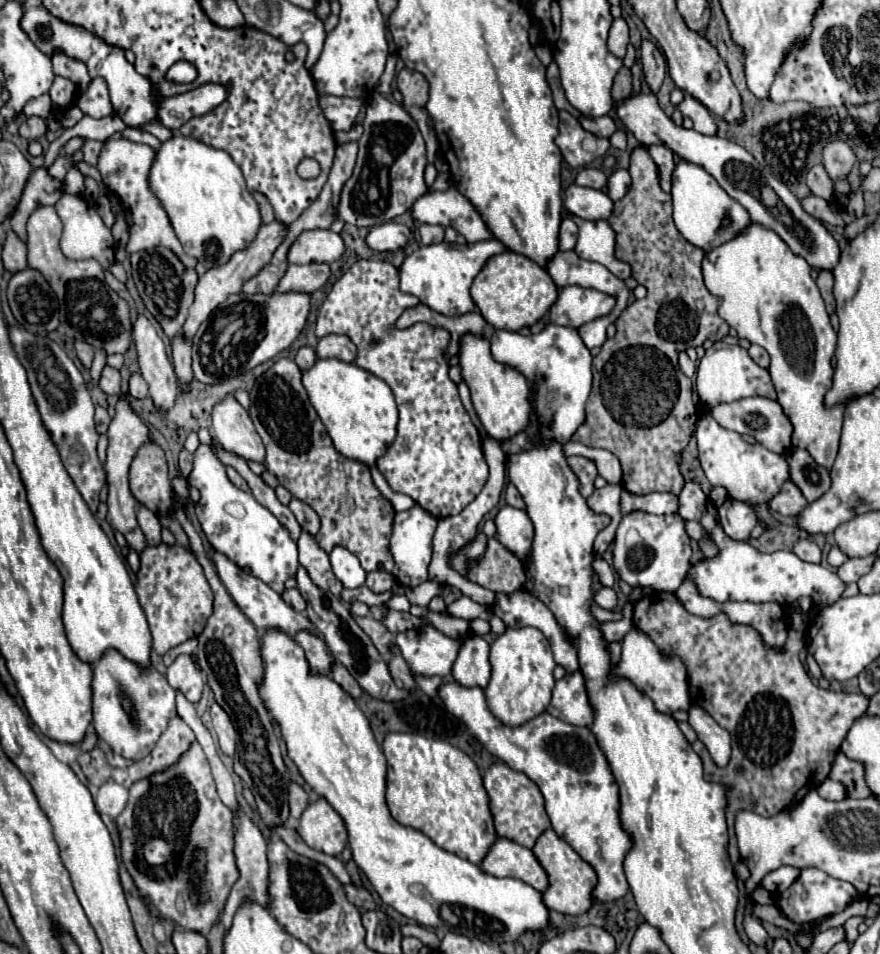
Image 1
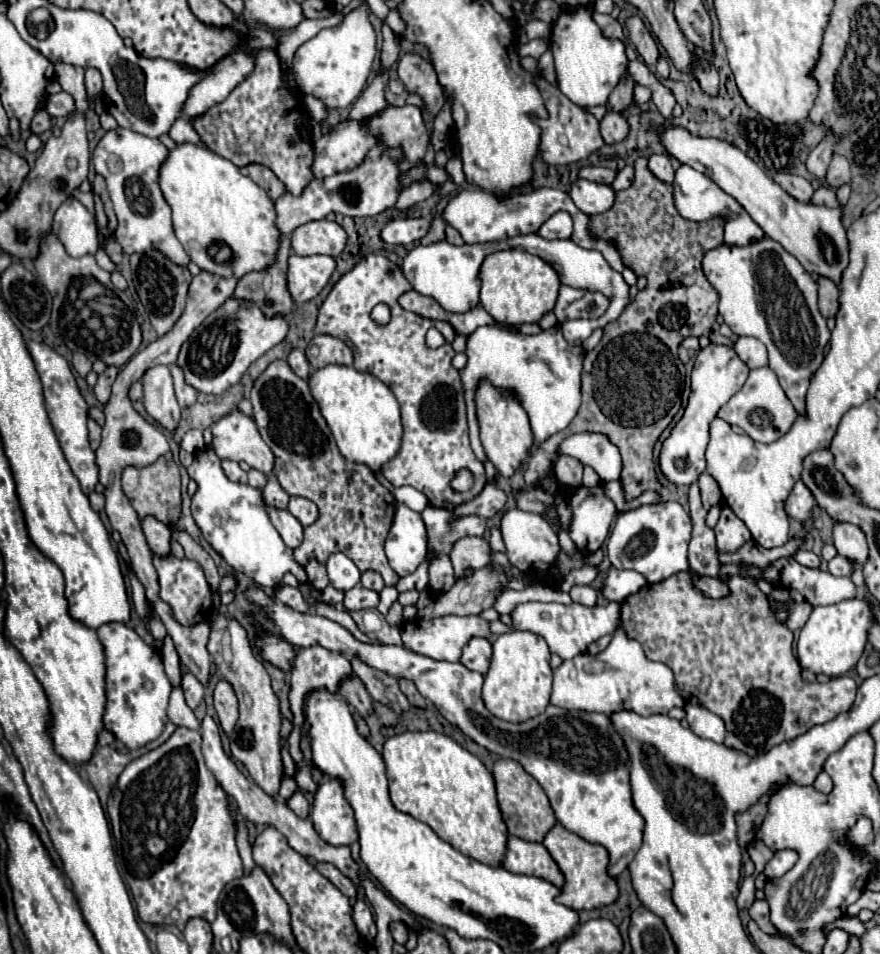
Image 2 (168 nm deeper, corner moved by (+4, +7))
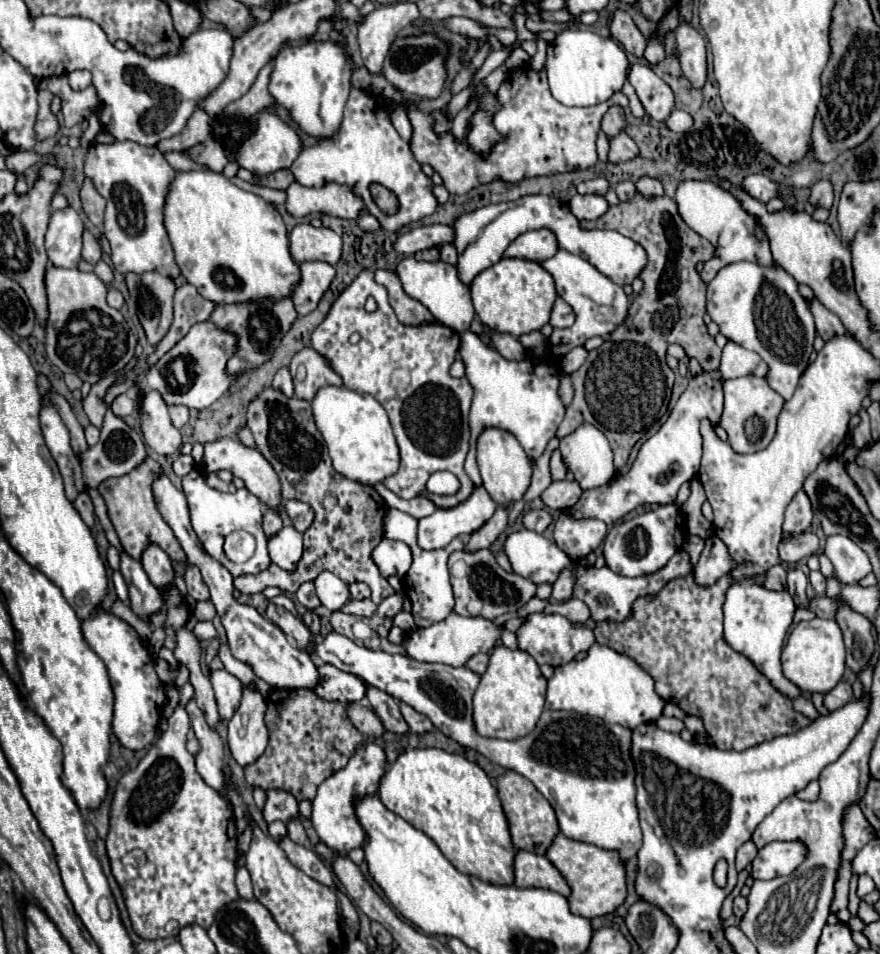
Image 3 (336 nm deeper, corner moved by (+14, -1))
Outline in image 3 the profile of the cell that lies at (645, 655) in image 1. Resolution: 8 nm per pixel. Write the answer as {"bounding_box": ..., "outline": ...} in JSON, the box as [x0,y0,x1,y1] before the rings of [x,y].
{"bounding_box":[547,644,663,728],"outline":[[[593,644],[581,662],[569,662],[555,668],[547,688],[547,710],[573,710],[589,714],[611,724],[637,728],[643,722],[655,722],[663,712],[663,700],[653,688],[653,678],[629,656],[603,644]]]}

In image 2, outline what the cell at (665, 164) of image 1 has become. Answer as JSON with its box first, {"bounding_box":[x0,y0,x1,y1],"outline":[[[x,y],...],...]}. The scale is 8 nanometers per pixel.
{"bounding_box":[649,154,673,182],"outline":[[[651,154],[649,156],[649,170],[663,182],[673,182],[673,166],[667,154]]]}

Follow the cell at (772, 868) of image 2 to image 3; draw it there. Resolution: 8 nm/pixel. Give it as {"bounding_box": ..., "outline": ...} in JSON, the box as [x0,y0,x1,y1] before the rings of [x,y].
{"bounding_box":[751,842,807,880],"outline":[[[769,842],[759,848],[757,858],[753,860],[751,876],[757,880],[771,880],[777,876],[789,876],[807,856],[805,844],[795,842]]]}

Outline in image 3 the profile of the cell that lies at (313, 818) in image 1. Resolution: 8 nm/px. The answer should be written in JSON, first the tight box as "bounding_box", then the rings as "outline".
{"bounding_box":[313,740,387,854],"outline":[[[365,740],[355,754],[349,758],[349,764],[337,772],[333,772],[323,784],[317,788],[317,796],[313,800],[313,828],[317,830],[319,838],[333,850],[345,854],[353,848],[363,848],[367,844],[367,834],[361,828],[357,814],[355,814],[355,800],[365,798],[365,796],[375,796],[379,790],[379,780],[385,774],[387,768],[387,756],[385,750],[371,742]]]}

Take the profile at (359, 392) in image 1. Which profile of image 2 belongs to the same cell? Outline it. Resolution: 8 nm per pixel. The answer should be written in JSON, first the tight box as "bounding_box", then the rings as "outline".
{"bounding_box":[309,364,403,470],"outline":[[[327,364],[319,370],[313,370],[309,376],[309,388],[331,428],[337,448],[347,460],[365,464],[371,470],[379,470],[397,454],[403,428],[399,418],[399,404],[387,384],[369,372],[355,370],[353,366]]]}

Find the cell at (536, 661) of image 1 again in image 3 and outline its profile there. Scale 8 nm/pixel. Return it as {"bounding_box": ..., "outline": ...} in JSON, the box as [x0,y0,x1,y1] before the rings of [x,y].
{"bounding_box":[473,646,547,740],"outline":[[[497,646],[491,652],[489,668],[481,676],[479,688],[475,690],[473,696],[475,730],[485,738],[517,740],[527,736],[535,728],[543,712],[545,690],[547,690],[547,680],[543,678],[537,662],[527,652]]]}

